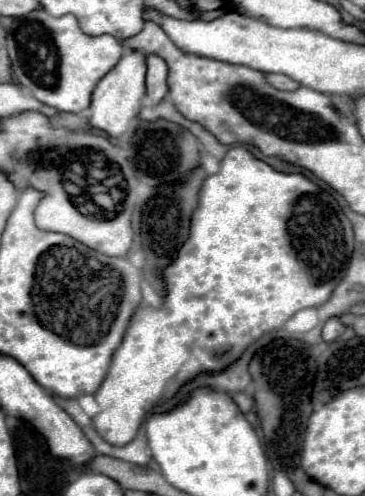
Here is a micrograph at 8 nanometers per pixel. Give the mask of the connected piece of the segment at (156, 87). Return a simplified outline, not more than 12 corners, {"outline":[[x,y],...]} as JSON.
{"outline":[[146,54],[146,96],[158,104],[168,92],[168,66]]}

